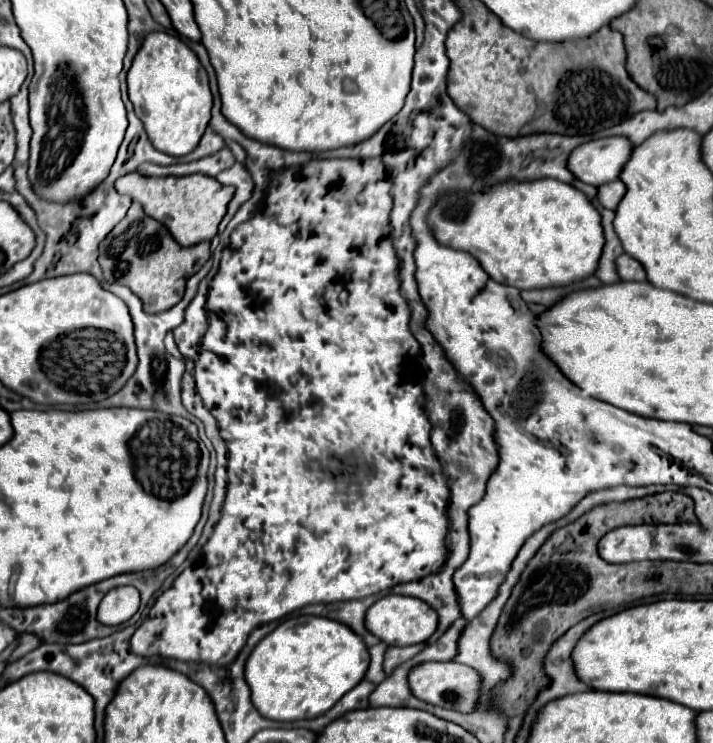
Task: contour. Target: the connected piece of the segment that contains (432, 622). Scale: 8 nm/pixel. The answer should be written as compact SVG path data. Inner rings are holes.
M388 594L366 612L366 628L388 646L410 646L426 642L434 634L434 626L438 626L438 614L434 614L434 610L430 610L430 606L426 606L426 602L420 598Z

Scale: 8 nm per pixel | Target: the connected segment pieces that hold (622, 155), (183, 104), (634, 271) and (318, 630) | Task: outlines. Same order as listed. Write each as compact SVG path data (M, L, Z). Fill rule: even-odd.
M622 136L600 138L578 146L568 160L570 172L592 186L614 182L622 174L622 164L630 160L634 146Z
M152 32L144 38L128 70L128 96L150 142L168 156L192 152L210 124L212 94L206 70L182 40L166 32Z
M622 254L618 260L616 260L616 266L618 266L618 276L622 280L646 280L646 272L644 268L634 260L630 258L628 254Z
M296 616L282 622L252 650L246 662L246 682L252 690L252 704L262 716L280 722L294 722L316 718L328 712L346 692L350 692L364 680L366 666L370 666L368 648L352 628L330 618Z

